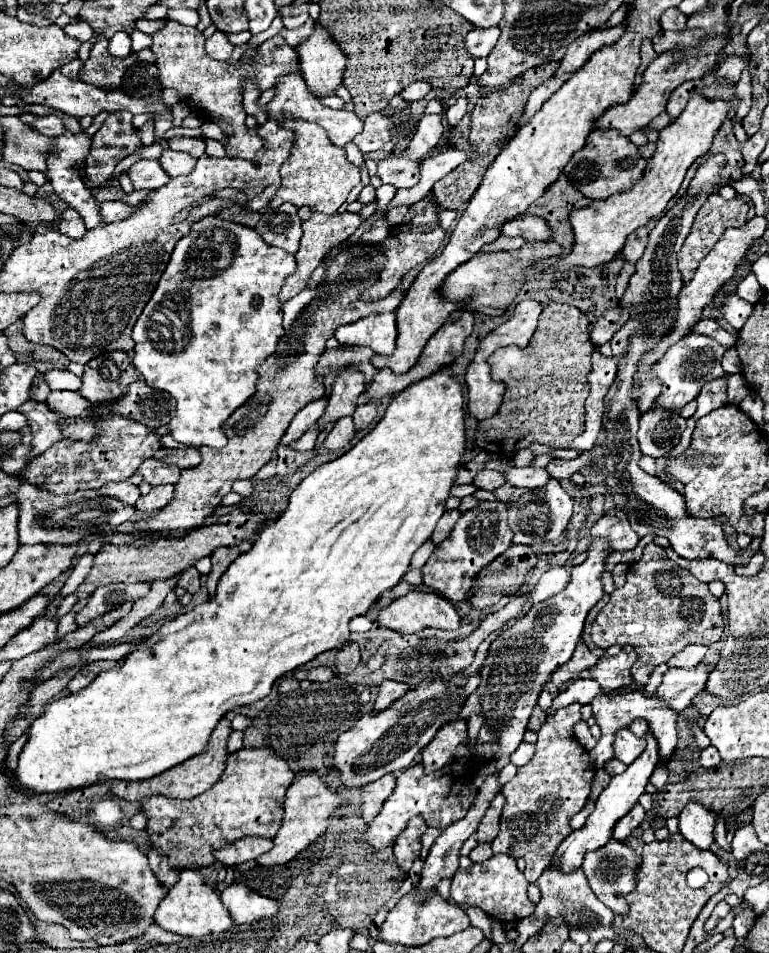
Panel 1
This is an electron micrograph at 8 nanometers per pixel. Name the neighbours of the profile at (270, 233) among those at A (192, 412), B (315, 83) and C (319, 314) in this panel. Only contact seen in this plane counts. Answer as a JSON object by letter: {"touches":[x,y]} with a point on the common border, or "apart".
{"A":{"touches":[270,244]},"B":"apart","C":"apart"}

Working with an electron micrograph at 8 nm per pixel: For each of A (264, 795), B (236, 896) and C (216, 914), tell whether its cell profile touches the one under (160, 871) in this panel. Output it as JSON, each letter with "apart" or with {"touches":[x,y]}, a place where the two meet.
{"A":{"touches":[165,857]},"B":"apart","C":{"touches":[176,882]}}

